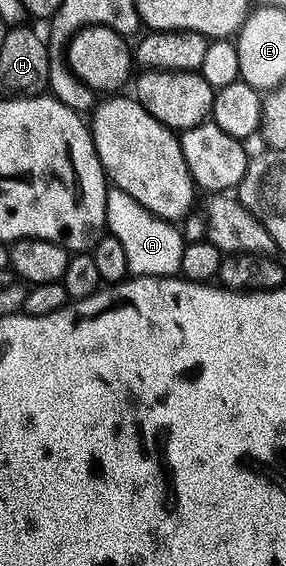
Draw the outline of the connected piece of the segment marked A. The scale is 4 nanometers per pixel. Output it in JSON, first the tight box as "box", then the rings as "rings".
{"box":[105,187,186,276],"rings":[[[110,187],[105,194],[105,226],[108,235],[119,238],[127,253],[127,266],[133,276],[177,276],[183,262],[186,242],[174,221],[151,214],[131,194]]]}

